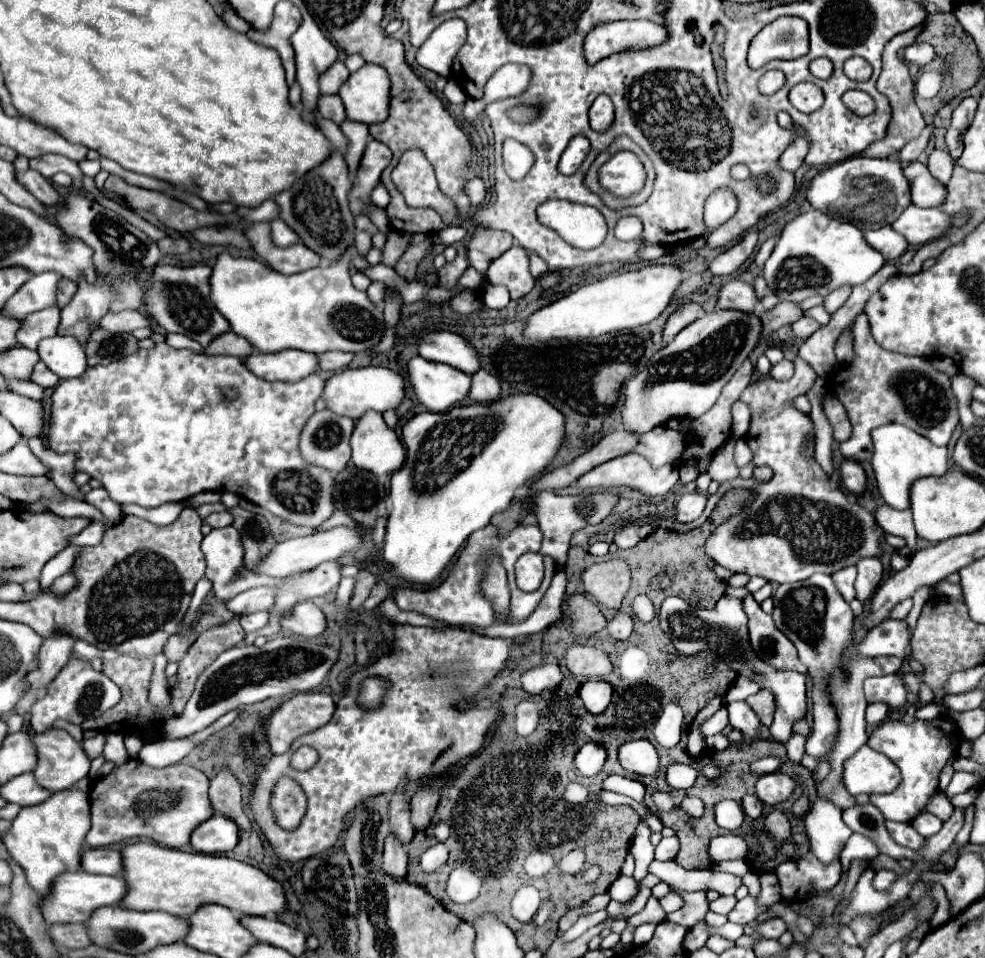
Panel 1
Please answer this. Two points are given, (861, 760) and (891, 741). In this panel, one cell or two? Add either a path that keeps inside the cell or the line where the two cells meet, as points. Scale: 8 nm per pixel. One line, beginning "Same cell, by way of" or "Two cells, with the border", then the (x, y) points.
Two cells, with the border (867, 744), (872, 749), (887, 755), (900, 768), (902, 774), (902, 782), (892, 793), (870, 796)

